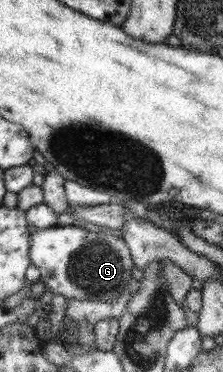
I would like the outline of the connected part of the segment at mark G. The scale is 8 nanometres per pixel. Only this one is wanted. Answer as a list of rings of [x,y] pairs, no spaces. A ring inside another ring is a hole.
[[[56,226],[37,230],[30,235],[29,245],[30,263],[41,274],[39,281],[45,285],[48,295],[61,295],[66,300],[115,300],[132,280],[130,270],[133,258],[126,241],[118,233],[102,230],[94,234],[77,226]]]

